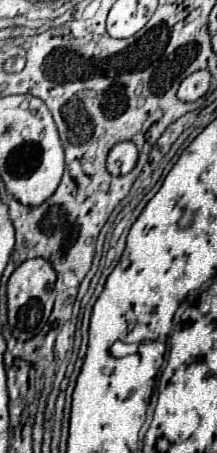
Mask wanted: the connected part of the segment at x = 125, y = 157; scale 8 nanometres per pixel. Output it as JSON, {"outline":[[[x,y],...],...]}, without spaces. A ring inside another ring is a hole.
{"outline":[[[118,142],[108,154],[108,172],[112,176],[124,176],[138,164],[138,148],[134,142]]]}

